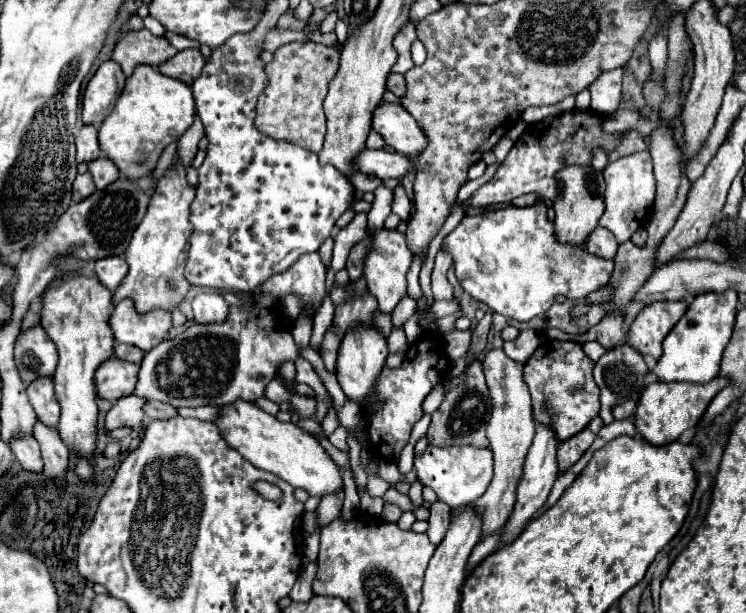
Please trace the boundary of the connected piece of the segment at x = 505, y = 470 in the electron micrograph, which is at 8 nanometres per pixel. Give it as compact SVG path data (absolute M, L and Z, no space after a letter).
M492 349L484 357L484 375L492 397L492 419L488 425L488 441L490 441L490 451L494 453L494 477L490 481L488 491L472 505L474 513L482 519L480 541L500 531L508 521L508 511L512 511L512 503L516 499L516 483L520 479L522 463L532 445L536 429L532 419L530 393L522 381L522 363L516 363L510 357L506 357L502 349Z

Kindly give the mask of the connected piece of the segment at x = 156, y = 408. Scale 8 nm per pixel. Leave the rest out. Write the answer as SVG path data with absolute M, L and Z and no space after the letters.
M150 401L144 409L146 417L150 419L172 419L172 417L178 417L178 409L168 405L168 403L156 403L156 401Z

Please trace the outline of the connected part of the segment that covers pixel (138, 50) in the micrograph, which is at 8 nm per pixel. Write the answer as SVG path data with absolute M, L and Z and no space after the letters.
M148 29L128 31L116 43L112 59L122 67L124 75L130 77L138 63L148 63L158 67L158 63L168 61L178 51L170 45L166 37L156 37Z

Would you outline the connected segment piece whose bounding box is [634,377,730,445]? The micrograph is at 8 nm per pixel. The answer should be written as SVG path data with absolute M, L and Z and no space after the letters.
M716 377L708 383L664 383L664 381L652 381L646 385L646 389L640 395L636 413L634 413L634 425L638 433L652 445L666 445L676 441L686 429L694 427L698 419L708 409L714 395L730 383L730 377Z

